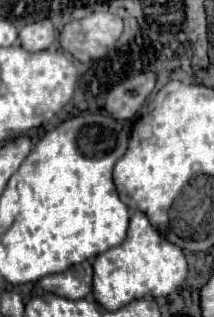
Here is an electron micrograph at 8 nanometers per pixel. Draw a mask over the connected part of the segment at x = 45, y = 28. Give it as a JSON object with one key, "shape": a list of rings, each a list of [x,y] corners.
{"shape":[[[38,20],[32,24],[26,24],[20,30],[20,44],[26,50],[48,50],[54,42],[54,26],[50,20]]]}

